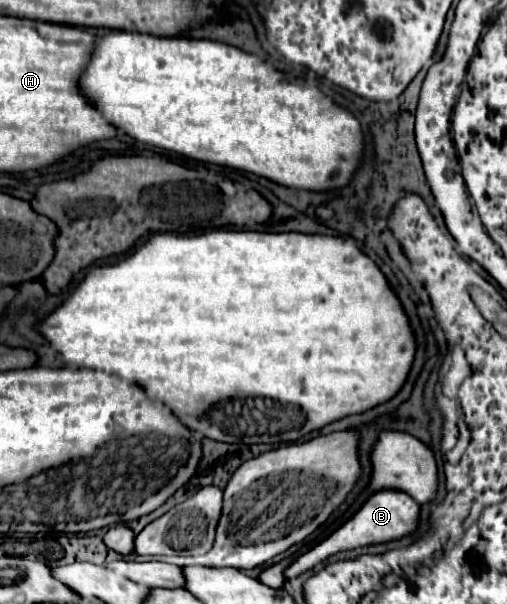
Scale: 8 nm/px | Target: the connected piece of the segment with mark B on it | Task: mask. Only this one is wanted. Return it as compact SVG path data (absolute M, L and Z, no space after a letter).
M392 488L378 490L358 508L358 512L352 518L348 518L326 540L322 540L312 550L308 550L300 558L296 558L286 568L286 580L300 576L302 572L314 568L318 562L322 562L324 558L328 558L328 556L332 556L336 552L358 548L358 546L366 546L366 544L376 544L376 542L388 542L388 540L394 540L394 538L402 538L402 536L410 534L416 528L416 522L418 522L418 502L412 496L408 496L406 492L392 490Z

